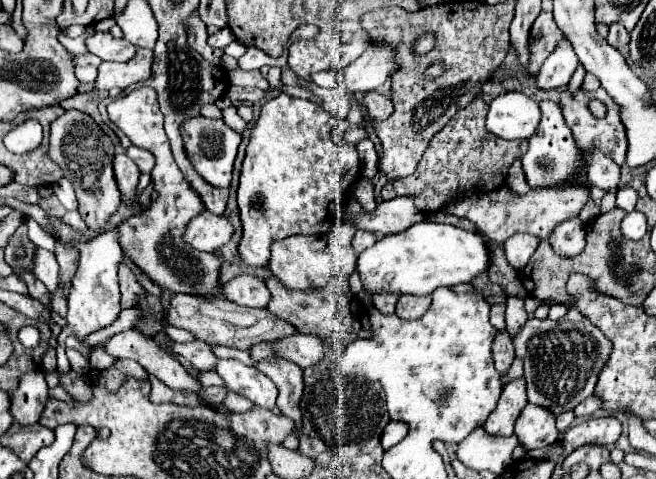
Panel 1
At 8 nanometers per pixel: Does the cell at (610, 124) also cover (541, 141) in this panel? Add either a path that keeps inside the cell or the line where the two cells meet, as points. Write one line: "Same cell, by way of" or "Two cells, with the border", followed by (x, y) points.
Two cells, with the border (560, 105), (563, 117), (567, 122), (567, 127), (571, 129), (571, 133), (573, 133), (573, 137), (581, 151), (585, 153)

